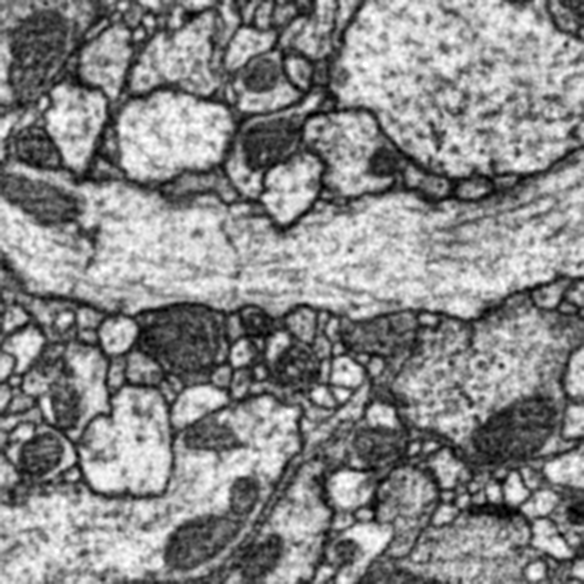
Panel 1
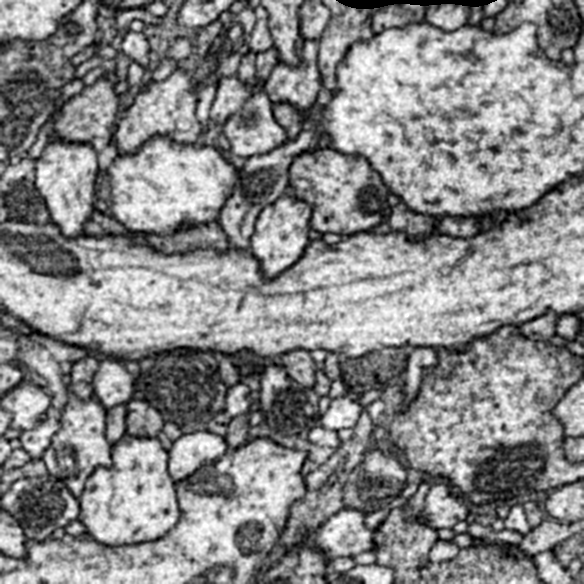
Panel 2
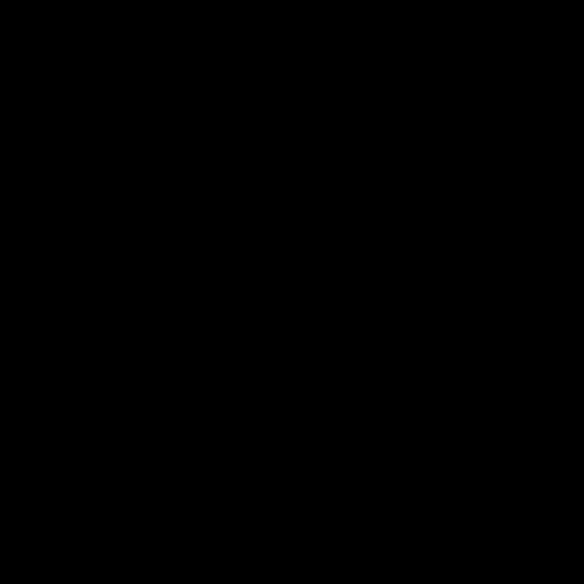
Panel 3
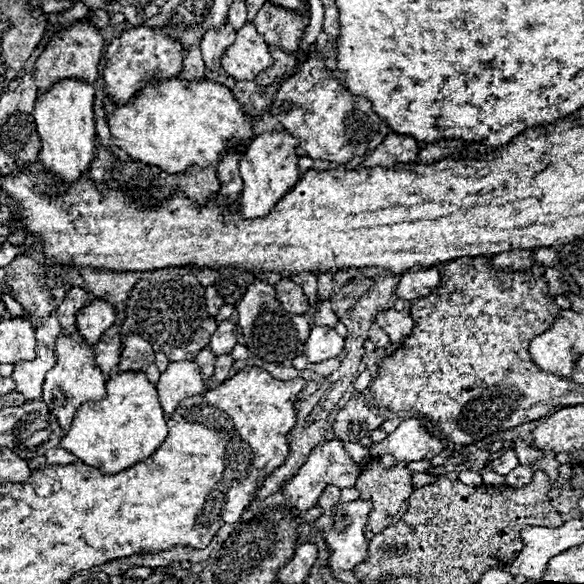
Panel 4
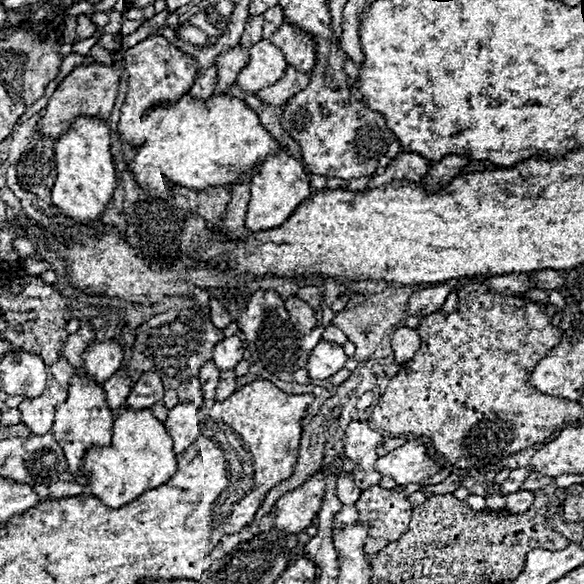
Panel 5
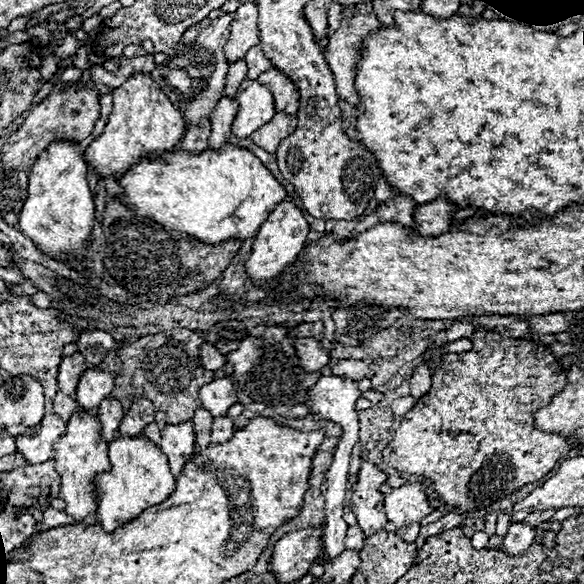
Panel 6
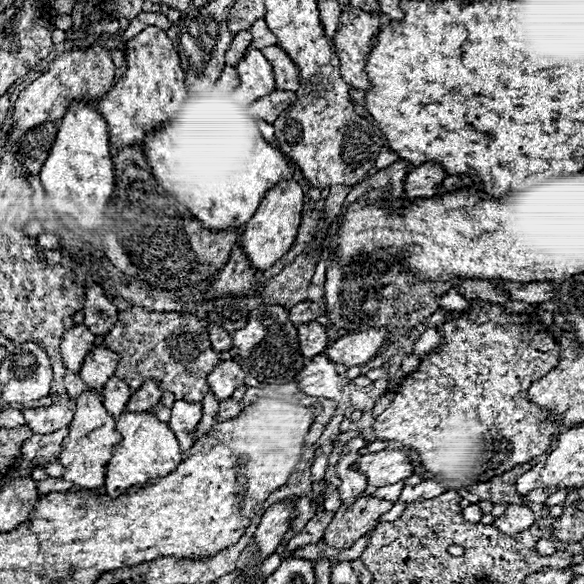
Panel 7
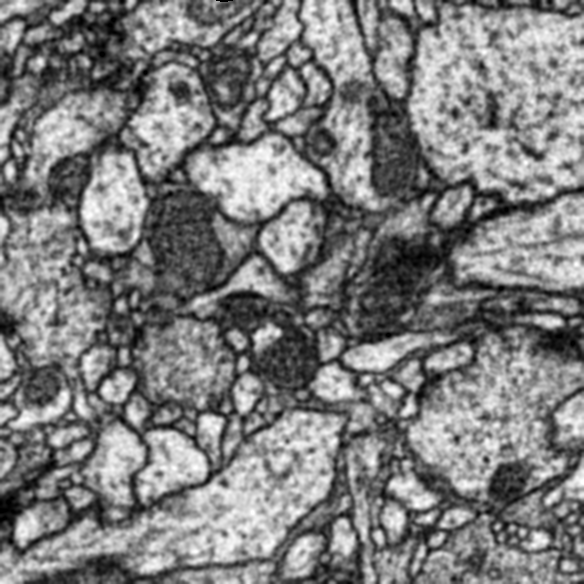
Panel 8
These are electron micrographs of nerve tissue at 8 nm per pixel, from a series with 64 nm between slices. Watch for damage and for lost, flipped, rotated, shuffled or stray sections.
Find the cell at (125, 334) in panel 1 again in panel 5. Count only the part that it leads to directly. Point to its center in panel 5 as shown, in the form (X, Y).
(102, 360)

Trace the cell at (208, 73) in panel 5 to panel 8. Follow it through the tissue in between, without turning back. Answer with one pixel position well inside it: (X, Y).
(222, 136)

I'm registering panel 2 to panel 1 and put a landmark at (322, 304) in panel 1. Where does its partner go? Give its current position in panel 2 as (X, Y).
(319, 346)

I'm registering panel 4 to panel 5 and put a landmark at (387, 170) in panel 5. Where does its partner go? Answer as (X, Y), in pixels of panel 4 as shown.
(374, 153)

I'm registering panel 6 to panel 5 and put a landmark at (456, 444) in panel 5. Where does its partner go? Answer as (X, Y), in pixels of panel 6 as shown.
(463, 481)

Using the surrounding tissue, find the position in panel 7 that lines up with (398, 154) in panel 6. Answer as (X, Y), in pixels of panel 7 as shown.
(399, 127)

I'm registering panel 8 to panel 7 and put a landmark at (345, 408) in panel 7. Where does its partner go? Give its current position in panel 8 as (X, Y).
(371, 416)

